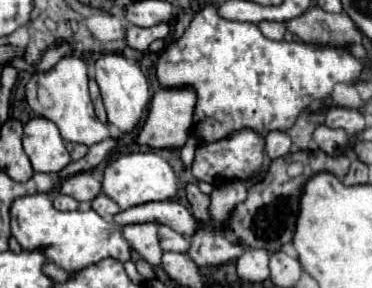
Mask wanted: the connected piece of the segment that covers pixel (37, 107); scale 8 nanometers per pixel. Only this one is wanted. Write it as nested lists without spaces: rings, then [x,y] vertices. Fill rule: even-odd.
[[[62,57],[50,71],[44,71],[44,73],[34,73],[30,77],[30,81],[26,83],[26,101],[30,105],[30,109],[36,113],[36,115],[42,115],[46,119],[50,119],[58,129],[60,129],[60,135],[64,141],[74,141],[74,143],[84,143],[84,145],[94,145],[94,143],[100,143],[102,139],[110,137],[108,133],[108,127],[104,123],[98,121],[96,113],[94,113],[94,107],[92,107],[92,99],[88,95],[88,67],[86,63],[80,59],[80,57]]]

